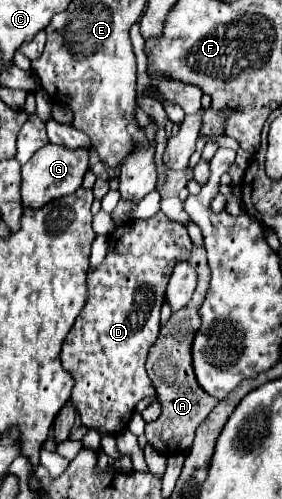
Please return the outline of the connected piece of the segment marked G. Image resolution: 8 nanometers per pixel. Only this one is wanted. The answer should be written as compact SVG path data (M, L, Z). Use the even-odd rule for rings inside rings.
M55 143L43 145L43 149L39 149L39 153L35 153L31 161L23 165L23 203L25 207L43 207L45 203L53 199L75 193L83 183L83 175L87 167L89 167L89 149L83 149L83 147L69 149L65 145L55 145Z

